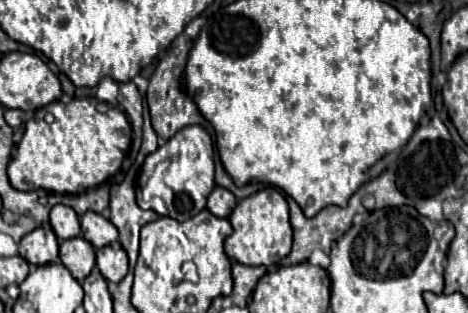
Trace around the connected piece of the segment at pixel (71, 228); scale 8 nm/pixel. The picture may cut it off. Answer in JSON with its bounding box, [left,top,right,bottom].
[50,205,82,239]

